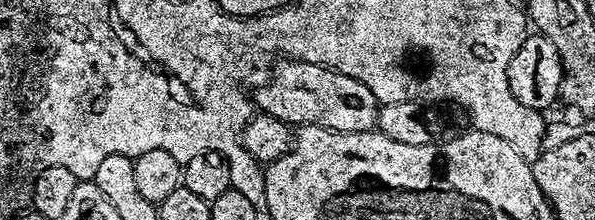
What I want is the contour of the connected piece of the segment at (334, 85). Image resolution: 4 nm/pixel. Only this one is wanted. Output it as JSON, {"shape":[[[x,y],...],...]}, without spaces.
{"shape":[[[284,60],[281,63],[276,71],[271,71],[272,79],[255,91],[255,105],[263,113],[287,122],[293,128],[321,126],[338,132],[366,132],[377,129],[378,103],[374,92],[370,92],[366,84],[346,76],[340,70],[333,70],[331,66],[295,60]]]}

